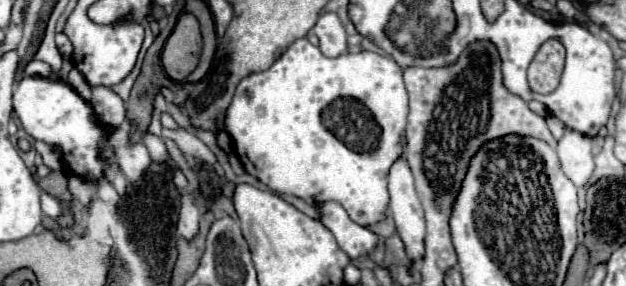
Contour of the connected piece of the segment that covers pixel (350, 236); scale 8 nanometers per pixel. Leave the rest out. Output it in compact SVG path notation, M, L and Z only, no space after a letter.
M325 202L319 212L323 216L321 222L335 234L339 246L349 254L349 258L357 260L379 246L379 236L373 230L355 224L341 204Z

